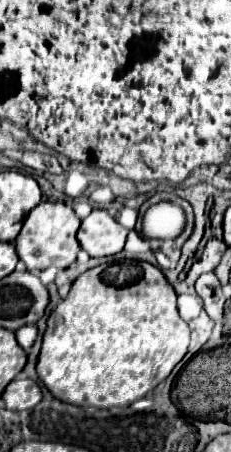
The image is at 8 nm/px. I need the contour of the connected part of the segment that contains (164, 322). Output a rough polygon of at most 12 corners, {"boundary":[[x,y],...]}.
{"boundary":[[149,262],[81,274],[37,374],[75,406],[125,408],[187,354]]}

